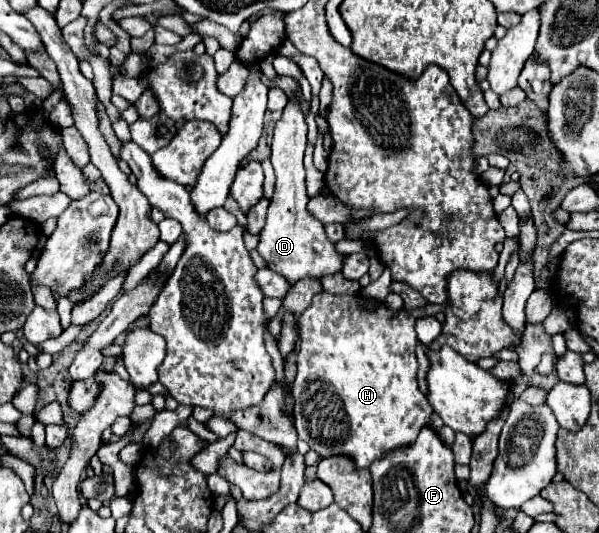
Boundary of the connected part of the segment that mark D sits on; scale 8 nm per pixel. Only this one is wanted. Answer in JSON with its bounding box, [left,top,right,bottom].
[256,99,344,285]

